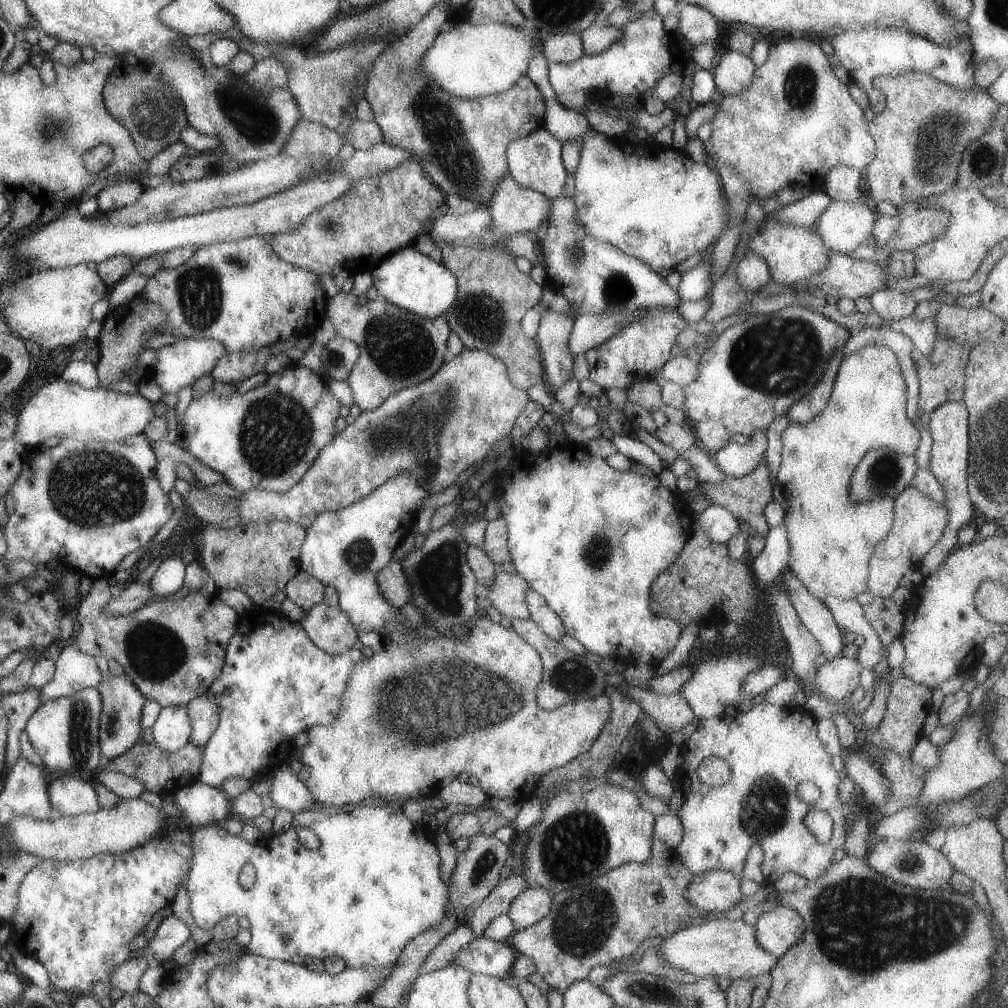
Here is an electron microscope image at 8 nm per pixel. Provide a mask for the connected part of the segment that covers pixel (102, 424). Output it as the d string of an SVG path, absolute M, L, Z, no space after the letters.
M57 379L40 388L22 408L17 416L13 439L26 448L35 444L42 447L51 436L82 443L118 442L144 432L156 416L152 405L140 394L130 395L104 388L85 389L79 384Z

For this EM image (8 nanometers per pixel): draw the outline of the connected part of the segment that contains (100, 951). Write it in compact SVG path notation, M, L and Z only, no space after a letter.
M169 819L165 824L165 828L152 840L149 840L142 846L137 846L135 849L129 850L127 853L98 853L87 859L76 859L73 861L42 861L32 870L28 871L28 874L22 879L18 887L17 907L9 923L13 930L12 937L15 939L20 952L30 958L34 958L34 960L40 962L46 969L51 982L51 990L56 989L57 991L64 991L70 994L76 990L80 994L90 994L90 990L93 989L96 983L102 981L107 984L107 980L111 977L113 970L134 954L129 948L132 939L143 932L156 912L164 908L164 906L170 905L175 900L177 886L180 880L188 874L192 858L192 847L190 844L193 832L193 828L182 823L180 820Z

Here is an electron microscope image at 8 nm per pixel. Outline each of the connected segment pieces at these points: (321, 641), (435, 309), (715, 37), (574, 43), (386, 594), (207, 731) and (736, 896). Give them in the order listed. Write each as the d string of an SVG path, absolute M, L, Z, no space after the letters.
M322 601L306 614L308 616L299 623L317 647L331 655L341 655L353 648L357 632L339 606L332 608Z
M412 246L384 257L372 270L379 296L408 312L433 319L447 312L457 297L457 278L444 265L418 252Z
M687 5L678 13L680 23L678 30L693 46L719 41L720 24L705 8Z
M576 33L550 35L543 42L543 55L547 62L571 63L584 53L581 36Z
M392 559L378 574L383 597L399 609L411 600L411 588L401 561Z
M206 695L196 697L185 707L192 725L189 742L199 747L205 747L219 721L217 699Z
M714 869L693 876L684 896L695 906L722 914L724 910L741 904L741 875L724 869Z

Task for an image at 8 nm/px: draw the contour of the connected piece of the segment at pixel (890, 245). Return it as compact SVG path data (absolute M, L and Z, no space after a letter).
M923 206L898 214L900 226L885 244L888 249L907 251L945 233L949 226L949 212Z

